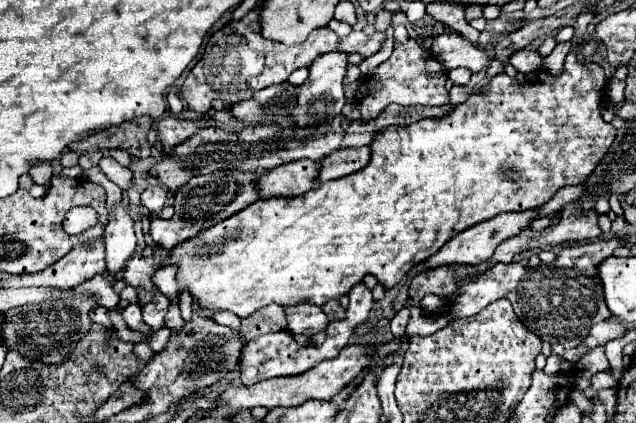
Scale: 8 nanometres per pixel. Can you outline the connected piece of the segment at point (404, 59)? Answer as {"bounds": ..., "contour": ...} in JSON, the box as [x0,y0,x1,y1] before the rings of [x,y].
{"bounds":[358,34,448,122],"contour":[[[408,34],[408,42],[394,44],[392,56],[382,62],[372,76],[366,80],[368,94],[358,102],[360,120],[368,122],[374,120],[388,104],[400,104],[400,106],[442,106],[448,104],[448,90],[444,88],[448,78],[448,70],[442,68],[442,64],[430,56],[430,52],[424,50],[424,42],[416,40]]]}

